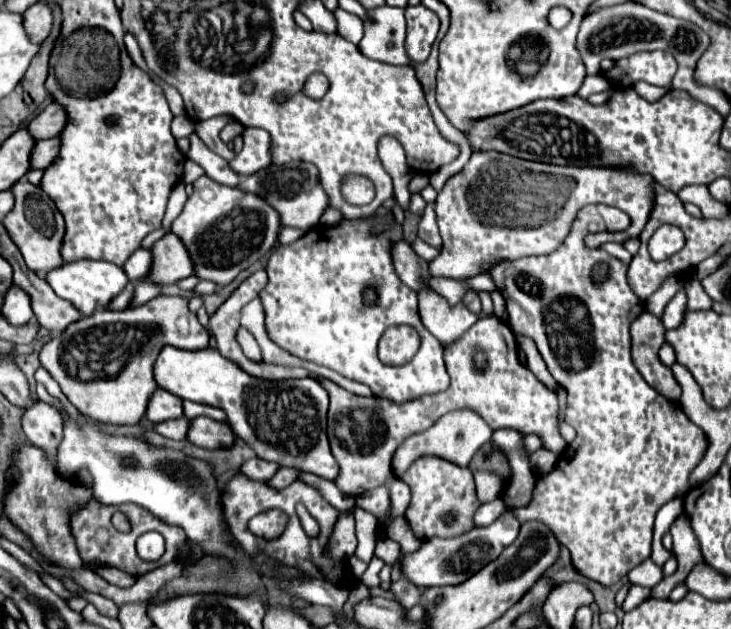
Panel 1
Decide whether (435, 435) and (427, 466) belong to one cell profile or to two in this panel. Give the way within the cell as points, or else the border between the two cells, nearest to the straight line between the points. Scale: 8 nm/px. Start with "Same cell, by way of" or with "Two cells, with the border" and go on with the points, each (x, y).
Two cells, with the border (401, 475), (402, 472), (409, 469), (410, 464), (413, 464), (415, 459), (418, 459), (418, 456), (442, 457), (457, 464)

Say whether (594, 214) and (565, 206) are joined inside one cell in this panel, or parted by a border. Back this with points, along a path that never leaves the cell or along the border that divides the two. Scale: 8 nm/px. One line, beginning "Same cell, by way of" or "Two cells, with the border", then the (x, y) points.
Two cells, with the border (567, 235), (571, 232), (571, 227), (577, 213), (587, 205), (603, 204), (621, 209)

